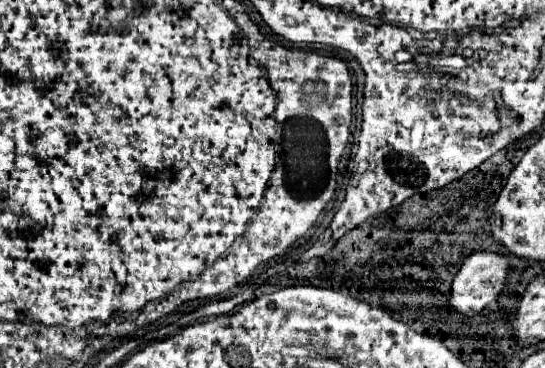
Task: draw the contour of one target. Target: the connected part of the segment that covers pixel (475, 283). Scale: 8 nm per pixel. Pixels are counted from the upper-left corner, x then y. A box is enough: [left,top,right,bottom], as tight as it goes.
[450,251,508,317]

